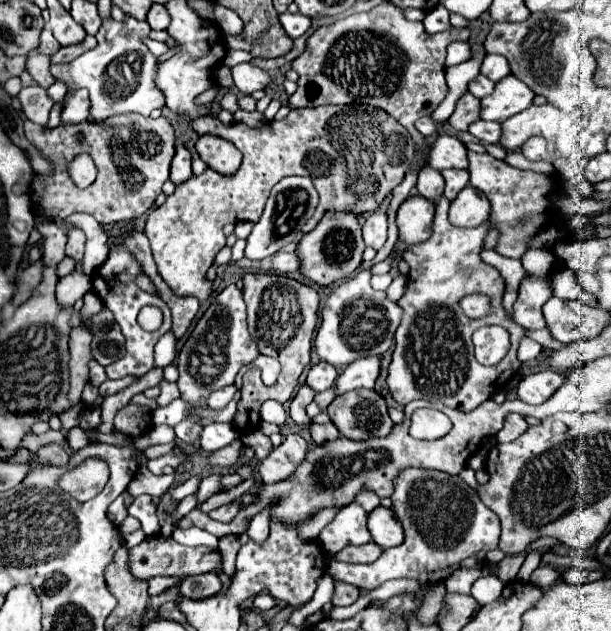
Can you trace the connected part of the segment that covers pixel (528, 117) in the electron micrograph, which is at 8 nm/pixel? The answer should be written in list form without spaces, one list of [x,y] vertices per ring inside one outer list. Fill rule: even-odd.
[[[550,103],[546,105],[530,105],[526,111],[506,119],[502,123],[502,139],[500,145],[508,151],[520,149],[528,137],[542,135],[552,137],[558,125],[558,109]]]

